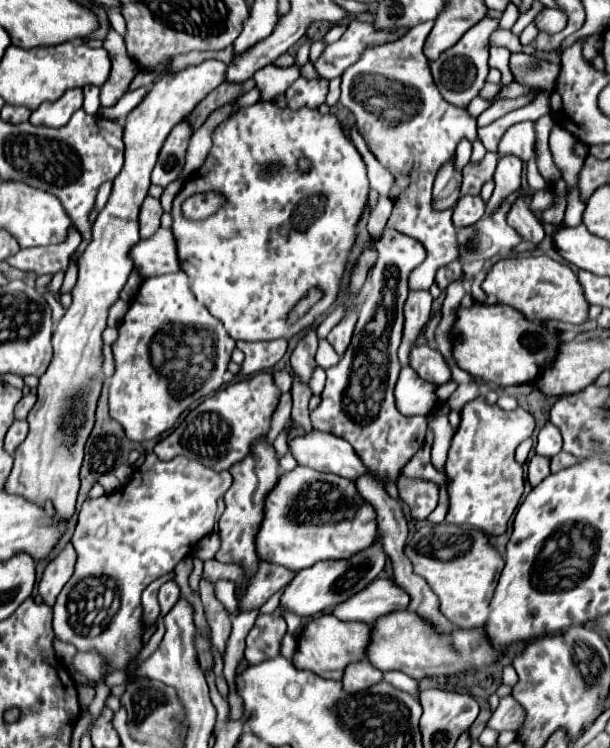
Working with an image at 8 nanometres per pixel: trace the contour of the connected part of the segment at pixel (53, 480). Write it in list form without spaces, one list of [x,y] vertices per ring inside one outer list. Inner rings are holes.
[[[205,60],[199,66],[185,68],[179,74],[171,74],[163,80],[159,80],[145,100],[127,116],[125,120],[125,132],[123,132],[123,142],[125,142],[125,166],[117,180],[113,182],[113,192],[109,196],[109,202],[105,208],[99,212],[97,220],[93,222],[93,238],[87,244],[85,252],[79,256],[79,278],[73,288],[73,304],[65,312],[65,316],[59,320],[55,332],[53,332],[53,360],[47,368],[47,372],[39,378],[39,390],[37,390],[37,404],[33,406],[33,412],[27,416],[29,422],[29,436],[21,446],[15,450],[15,464],[9,474],[9,480],[5,484],[5,492],[9,494],[19,494],[25,500],[43,506],[47,500],[55,508],[55,516],[61,522],[67,522],[75,514],[75,502],[77,502],[77,492],[79,492],[79,468],[83,462],[83,446],[93,430],[95,422],[95,408],[97,400],[101,396],[103,388],[103,330],[107,328],[107,314],[109,308],[117,302],[119,292],[123,290],[129,272],[133,270],[133,260],[129,256],[131,248],[141,240],[139,238],[139,208],[143,204],[143,198],[147,196],[149,184],[151,184],[151,172],[157,162],[159,150],[167,138],[167,134],[183,122],[195,106],[219,84],[225,82],[225,72],[227,66],[219,60]]]

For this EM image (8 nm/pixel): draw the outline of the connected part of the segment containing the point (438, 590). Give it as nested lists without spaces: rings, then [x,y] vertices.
[[[417,524],[415,534],[405,544],[405,556],[413,564],[413,572],[425,578],[439,598],[441,614],[455,630],[481,628],[489,616],[489,600],[493,596],[493,580],[505,566],[503,556],[489,544],[487,536],[473,526],[455,524]]]

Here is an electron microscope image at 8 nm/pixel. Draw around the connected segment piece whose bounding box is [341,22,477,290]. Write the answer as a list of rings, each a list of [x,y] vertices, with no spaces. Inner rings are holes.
[[[423,22],[409,30],[405,40],[369,48],[357,64],[345,70],[341,82],[341,104],[355,114],[359,134],[365,138],[373,156],[393,174],[389,198],[393,212],[387,228],[413,236],[425,244],[427,258],[409,276],[409,288],[427,288],[435,282],[435,272],[457,258],[457,230],[453,226],[453,209],[433,212],[431,188],[437,168],[453,156],[461,138],[477,138],[477,120],[443,100],[433,84],[429,60],[423,54],[425,38],[433,24]]]

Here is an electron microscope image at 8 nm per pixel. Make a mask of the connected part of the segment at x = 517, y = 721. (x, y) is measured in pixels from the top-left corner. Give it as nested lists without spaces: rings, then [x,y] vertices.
[[[509,694],[509,696],[501,698],[499,708],[493,712],[493,716],[489,720],[489,726],[497,732],[503,732],[503,730],[517,732],[523,726],[523,722],[525,722],[523,706]]]

